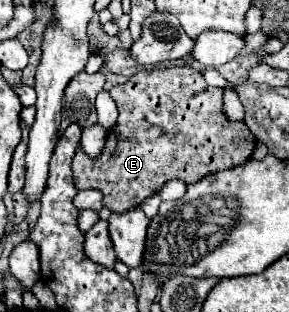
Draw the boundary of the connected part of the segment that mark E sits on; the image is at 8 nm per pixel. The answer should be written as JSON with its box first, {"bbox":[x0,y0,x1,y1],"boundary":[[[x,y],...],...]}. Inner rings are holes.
{"bbox":[72,67,256,213],"boundary":[[[164,67],[164,69],[144,69],[134,73],[126,83],[112,87],[110,97],[118,105],[118,121],[108,131],[106,145],[100,155],[90,157],[84,153],[82,145],[76,147],[72,161],[74,183],[78,189],[100,189],[104,193],[104,205],[116,213],[140,207],[142,201],[162,189],[170,179],[182,179],[188,185],[194,185],[210,173],[218,173],[236,165],[242,165],[250,159],[256,137],[244,123],[234,123],[224,113],[222,89],[210,87],[202,73],[192,67]]]}

